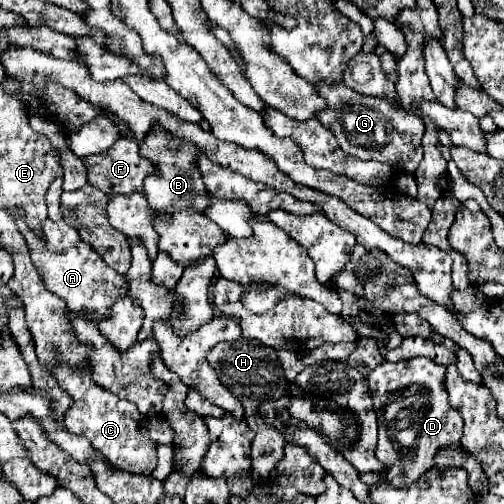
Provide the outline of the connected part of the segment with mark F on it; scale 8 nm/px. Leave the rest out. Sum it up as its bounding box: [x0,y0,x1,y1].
[82,138,156,196]

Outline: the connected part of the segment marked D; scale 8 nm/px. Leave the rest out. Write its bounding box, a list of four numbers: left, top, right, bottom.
[360,358,464,488]

